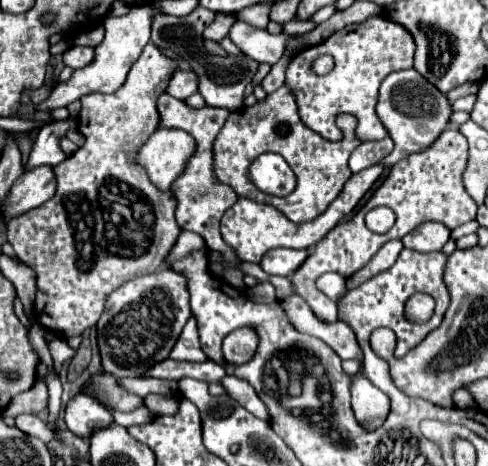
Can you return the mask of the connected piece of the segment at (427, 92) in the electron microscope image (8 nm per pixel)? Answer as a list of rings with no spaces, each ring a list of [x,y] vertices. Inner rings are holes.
[[[404,69],[390,73],[382,81],[376,115],[380,117],[382,125],[394,141],[394,151],[380,161],[380,165],[390,168],[396,161],[400,161],[400,157],[406,157],[414,151],[426,149],[426,145],[432,145],[432,141],[448,127],[452,107],[446,95],[442,95],[432,83],[428,83],[416,69]]]

